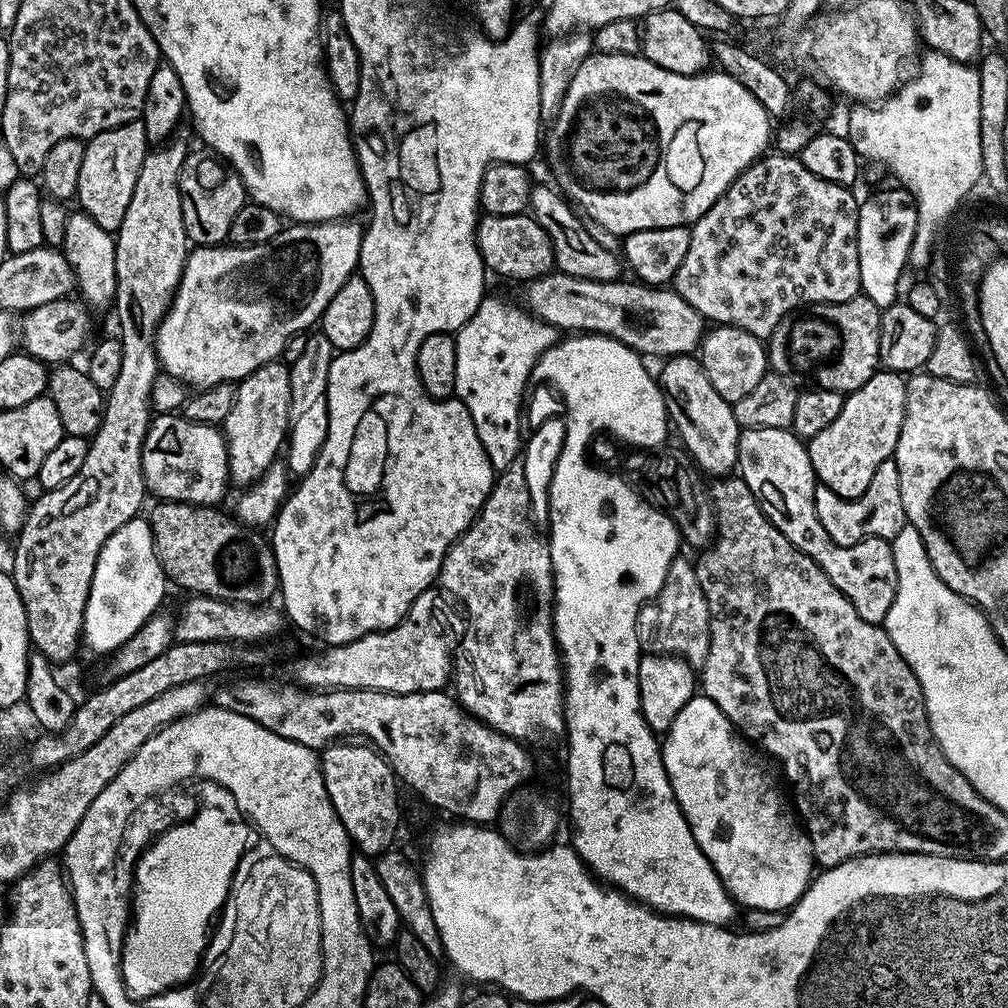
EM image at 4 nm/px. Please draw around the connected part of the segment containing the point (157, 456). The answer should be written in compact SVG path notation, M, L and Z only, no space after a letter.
M156 414L146 430L142 442L142 475L147 491L161 501L173 500L179 504L216 506L221 502L224 491L230 488L228 479L228 447L224 433L217 425L190 422L183 414Z

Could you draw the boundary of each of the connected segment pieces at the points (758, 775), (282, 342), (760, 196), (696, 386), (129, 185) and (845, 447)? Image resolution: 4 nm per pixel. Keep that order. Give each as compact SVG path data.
M703 694L692 696L690 702L686 702L686 706L682 706L682 710L678 710L678 718L674 718L670 730L663 737L662 751L664 754L666 774L670 778L672 793L682 810L682 814L686 818L686 822L690 826L690 830L694 834L694 842L698 842L702 854L706 854L706 858L714 866L714 870L718 874L720 881L724 884L724 888L730 893L737 905L743 906L748 910L757 908L758 910L784 912L791 908L792 905L797 904L800 901L800 895L808 889L809 884L814 879L814 871L812 872L812 868L814 869L812 843L794 807L793 801L790 799L781 777L778 775L777 769L741 733L736 731L734 725L726 718L726 714L722 714L722 710L718 710L715 702Z
M352 218L328 220L324 224L298 224L292 222L281 227L280 233L274 238L270 238L270 242L262 242L258 246L238 246L233 244L231 246L193 247L189 251L188 260L184 263L184 273L180 279L180 285L178 285L176 293L172 296L171 304L168 305L168 313L160 319L160 325L156 327L156 359L159 360L161 369L167 375L178 378L189 389L199 390L209 388L215 384L239 382L254 370L258 370L258 366L279 361L286 344L296 335L307 333L319 321L320 315L324 313L326 306L330 302L330 298L334 298L334 294L338 294L338 290L342 290L345 282L357 271L364 228L361 225L356 225L356 222Z
M768 154L755 160L716 199L714 206L710 206L710 210L706 210L706 214L691 225L690 250L686 250L686 258L682 258L682 266L678 266L674 290L690 306L694 306L694 310L698 310L698 314L703 316L705 321L716 326L741 328L761 338L771 336L778 326L778 322L782 322L784 316L795 313L797 310L803 310L813 304L846 302L850 298L861 295L860 271L858 270L858 214L860 213L860 204L858 203L858 196L856 200L852 191L851 187L826 182L826 178L818 178L818 174L810 174L810 170L806 170L806 166L802 166L802 162L792 154Z
M695 355L669 356L661 364L664 365L658 371L658 383L664 394L664 410L689 452L685 453L701 473L712 478L727 477L731 473L728 471L736 468L738 438L742 431L732 413L732 404L710 386L710 378L706 378L706 370Z
M143 119L132 120L114 130L106 130L87 141L75 194L75 199L80 200L79 211L90 214L90 218L94 218L94 222L98 222L102 230L116 233L122 226L122 218L126 218L126 206L130 206L130 197L138 182L138 170L142 170L142 162L149 151L150 141Z
M877 370L862 387L845 395L842 414L806 444L819 483L847 500L864 493L878 466L893 459L906 410L905 383L905 377L899 372Z

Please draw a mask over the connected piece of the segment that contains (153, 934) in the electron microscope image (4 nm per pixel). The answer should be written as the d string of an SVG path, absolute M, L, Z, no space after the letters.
M204 812L204 816L192 820L188 828L175 827L172 835L150 847L143 856L135 870L135 892L130 899L132 929L123 966L129 972L125 984L132 984L134 995L148 996L148 992L163 985L173 985L175 981L185 981L190 974L197 974L210 948L208 916L212 916L216 904L220 904L220 896L224 896L228 872L232 872L232 864L236 864L236 856L240 856L240 844L244 844L244 828L240 828L240 824L220 812Z

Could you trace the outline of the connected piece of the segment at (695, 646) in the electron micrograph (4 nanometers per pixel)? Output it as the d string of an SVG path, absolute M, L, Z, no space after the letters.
M677 558L672 561L666 574L666 582L662 582L662 590L656 599L643 605L636 617L636 636L640 639L641 649L654 656L676 656L688 663L693 670L703 669L706 654L710 650L710 614L706 606L706 598L702 594L702 586L698 586L698 574L695 563L691 559Z

